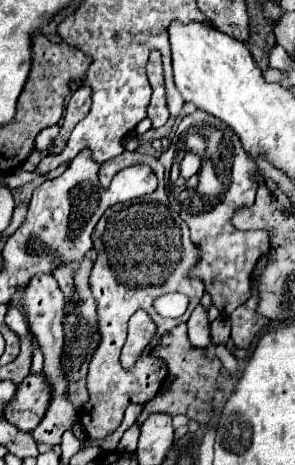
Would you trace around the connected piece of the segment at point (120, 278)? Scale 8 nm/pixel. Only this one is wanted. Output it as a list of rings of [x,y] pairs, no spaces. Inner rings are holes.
[[[124,151],[122,155],[114,157],[114,159],[108,159],[102,169],[100,169],[100,183],[104,187],[110,185],[112,177],[122,171],[124,167],[130,167],[130,165],[148,165],[154,169],[156,177],[158,177],[158,193],[156,195],[150,195],[146,201],[138,201],[136,203],[136,209],[126,209],[126,207],[110,207],[106,209],[106,213],[102,215],[102,219],[98,221],[94,233],[92,233],[92,239],[94,239],[94,249],[98,251],[98,259],[94,261],[94,269],[92,269],[92,275],[90,275],[90,287],[92,287],[92,293],[96,297],[96,303],[98,303],[98,329],[100,329],[100,343],[90,359],[90,369],[88,369],[88,391],[90,391],[90,403],[82,409],[82,415],[80,415],[80,423],[84,427],[84,431],[88,433],[88,439],[90,441],[98,441],[98,439],[104,439],[108,435],[112,435],[120,423],[122,423],[122,415],[126,411],[126,407],[130,403],[146,403],[150,401],[158,389],[162,387],[162,383],[166,381],[168,377],[168,367],[166,367],[166,361],[164,359],[158,359],[158,357],[152,357],[152,349],[146,347],[142,357],[136,361],[136,365],[130,369],[130,371],[124,371],[120,367],[120,351],[124,347],[124,341],[126,341],[126,333],[128,333],[128,319],[130,315],[136,311],[136,309],[144,309],[150,313],[150,317],[154,319],[154,323],[158,325],[158,333],[152,341],[158,339],[160,343],[160,337],[170,333],[176,325],[180,323],[186,323],[192,309],[200,303],[202,295],[204,295],[204,287],[202,287],[202,281],[200,279],[194,279],[190,277],[190,271],[194,269],[194,263],[198,261],[198,247],[194,247],[194,241],[190,239],[188,235],[188,227],[186,223],[182,221],[182,217],[178,215],[176,209],[172,209],[170,201],[168,201],[168,193],[164,189],[164,167],[158,163],[156,157],[150,157],[150,155],[142,155],[138,151]],[[166,293],[184,293],[190,297],[190,305],[186,309],[186,313],[180,317],[180,319],[166,319],[162,315],[156,313],[154,309],[154,299],[166,295]]]

